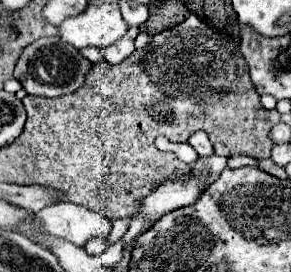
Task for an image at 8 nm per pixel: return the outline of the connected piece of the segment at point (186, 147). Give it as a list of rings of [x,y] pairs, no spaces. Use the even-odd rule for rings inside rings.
[[[157,137],[155,140],[156,147],[161,151],[174,153],[179,160],[186,164],[194,164],[199,158],[197,152],[188,143],[171,143],[163,141],[163,137]]]

